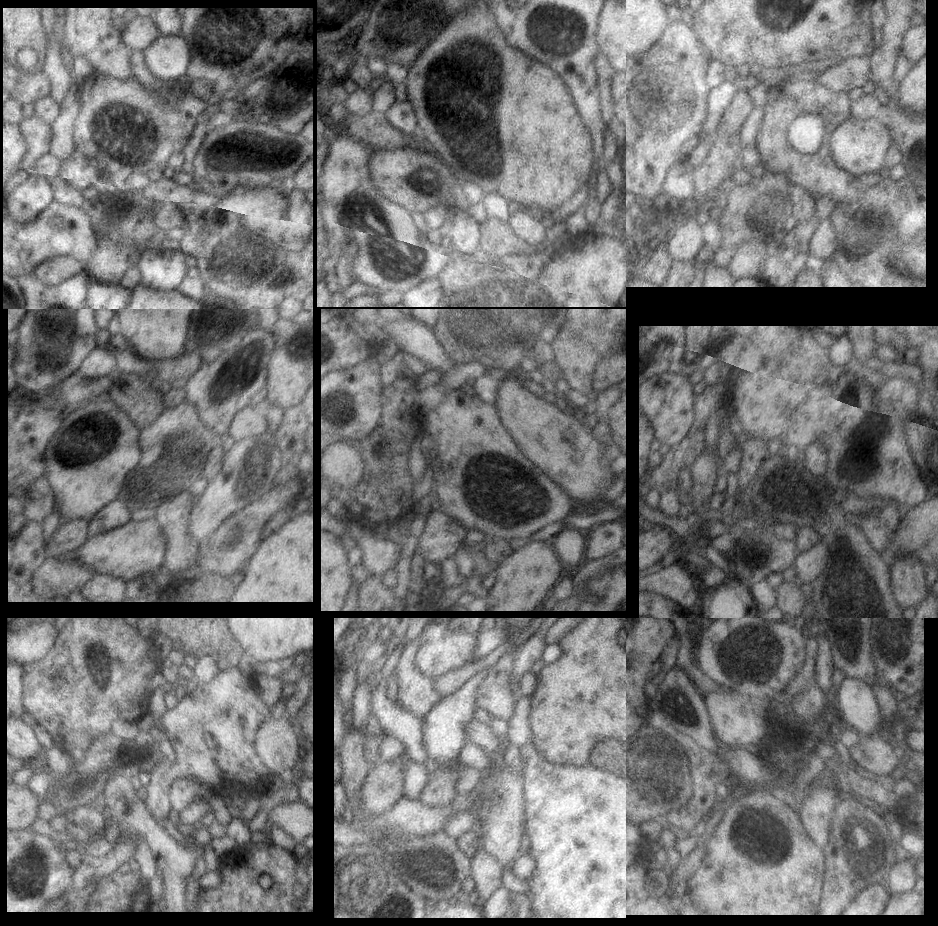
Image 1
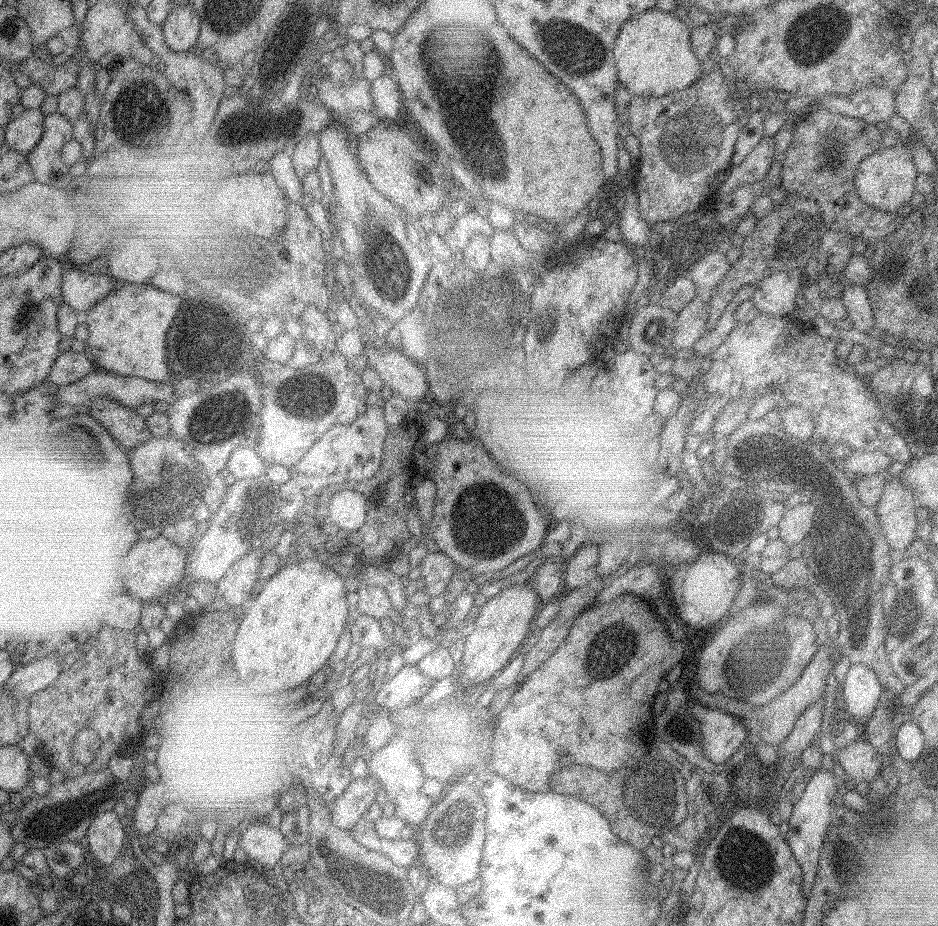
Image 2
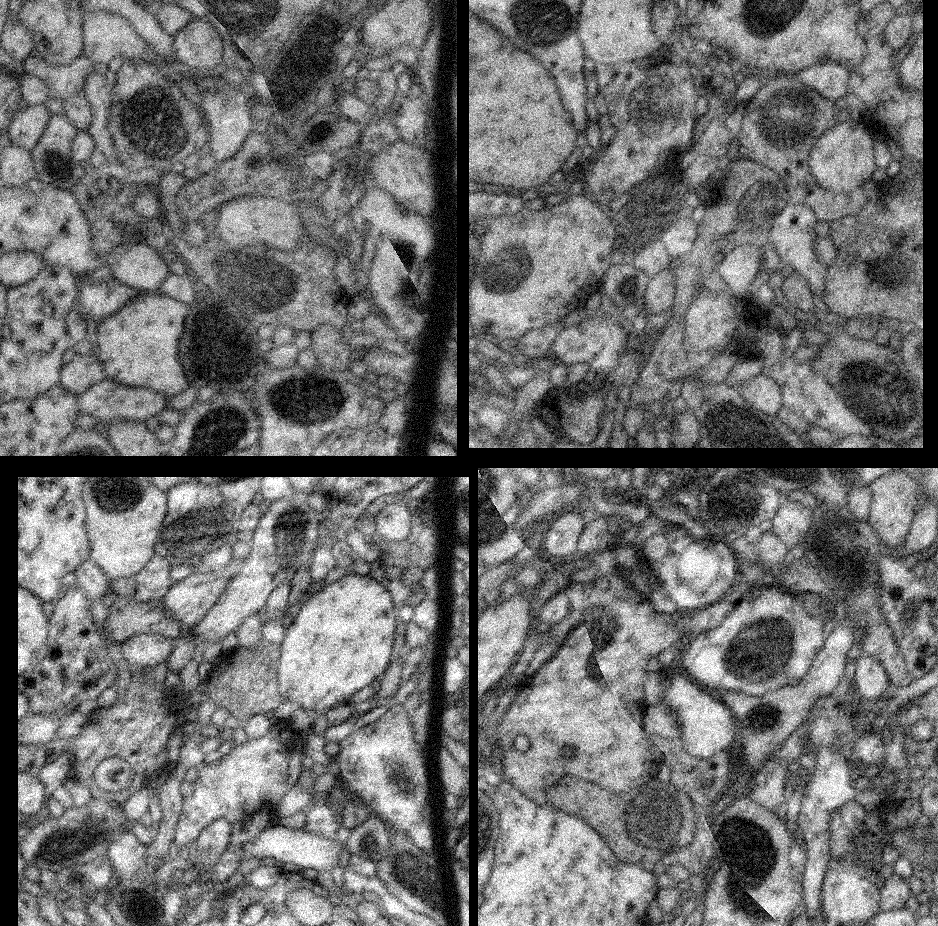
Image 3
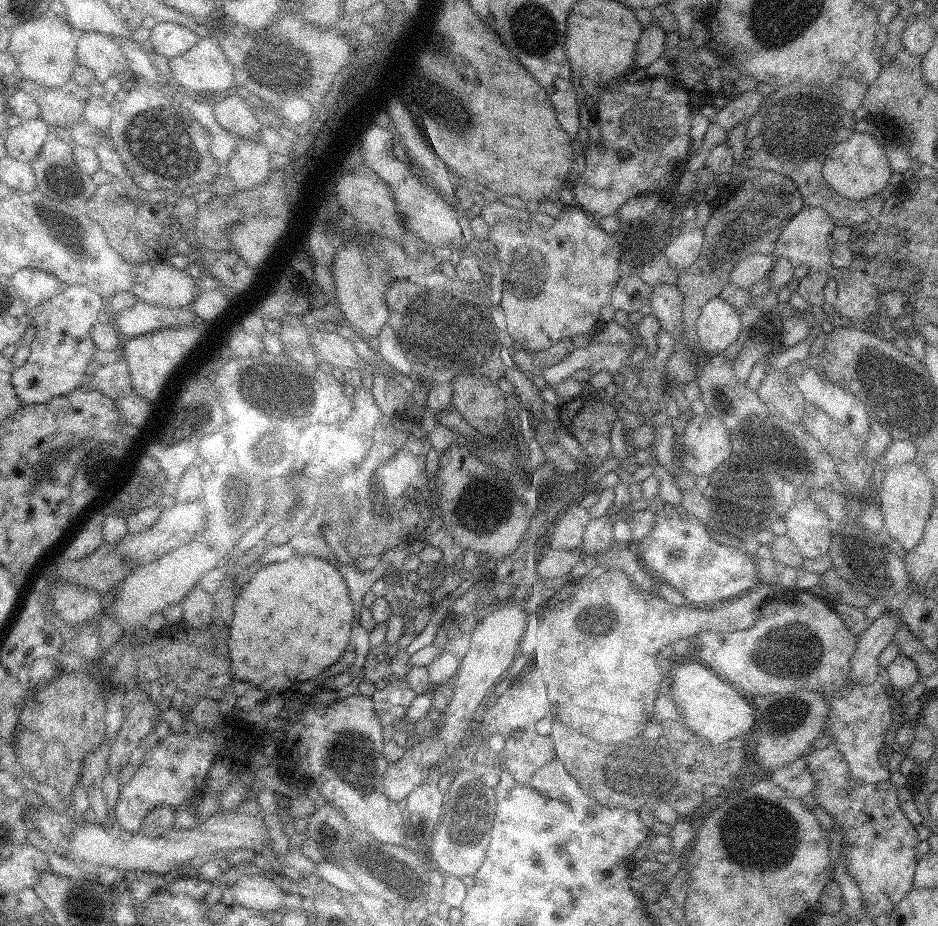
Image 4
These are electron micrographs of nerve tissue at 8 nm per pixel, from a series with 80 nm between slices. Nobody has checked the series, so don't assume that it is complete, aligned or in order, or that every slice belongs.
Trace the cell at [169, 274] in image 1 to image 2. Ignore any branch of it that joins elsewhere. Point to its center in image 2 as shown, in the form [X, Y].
[129, 258]

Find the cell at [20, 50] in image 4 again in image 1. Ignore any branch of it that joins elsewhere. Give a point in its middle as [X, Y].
[20, 14]

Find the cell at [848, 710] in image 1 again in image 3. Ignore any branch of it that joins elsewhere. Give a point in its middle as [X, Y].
[871, 681]

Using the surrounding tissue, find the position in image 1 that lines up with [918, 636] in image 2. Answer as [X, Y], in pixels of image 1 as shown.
[909, 654]

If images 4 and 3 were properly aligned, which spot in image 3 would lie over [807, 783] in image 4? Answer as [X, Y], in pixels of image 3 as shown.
[778, 802]

